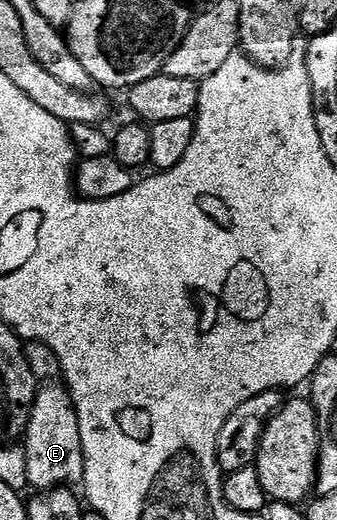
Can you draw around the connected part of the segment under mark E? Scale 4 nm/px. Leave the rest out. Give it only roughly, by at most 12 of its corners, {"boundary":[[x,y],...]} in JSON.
{"boundary":[[61,384],[33,397],[23,435],[28,485],[85,477],[79,420]]}

